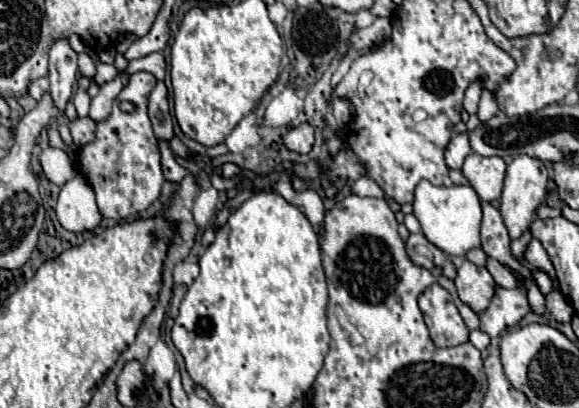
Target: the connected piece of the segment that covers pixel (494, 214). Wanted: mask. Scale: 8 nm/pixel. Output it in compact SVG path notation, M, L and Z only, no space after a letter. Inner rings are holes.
M483 202L481 206L483 206L481 248L485 250L485 254L495 258L495 260L499 260L499 262L503 262L503 264L507 264L509 268L517 270L521 276L531 278L529 276L531 270L523 262L515 260L511 256L511 252L509 252L509 234L507 234L507 228L505 228L503 220L501 220L499 210L493 204L489 204L489 202Z

